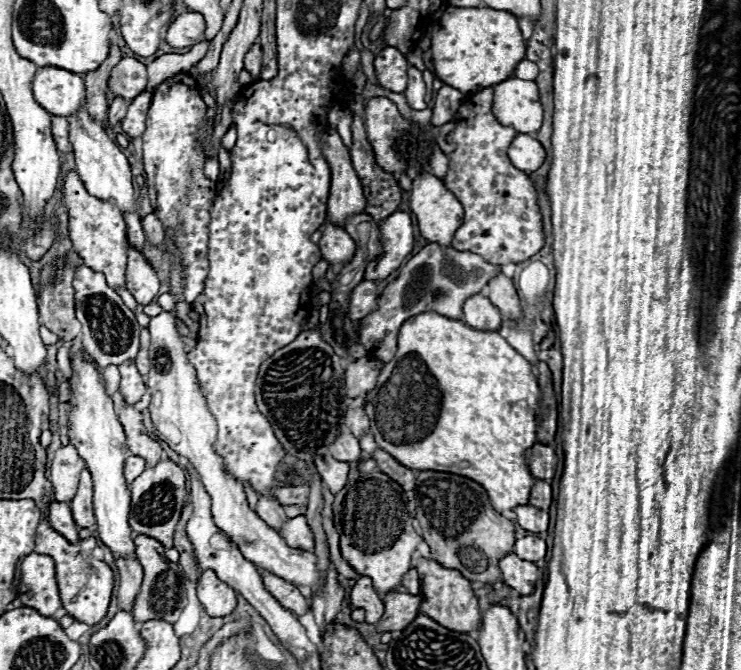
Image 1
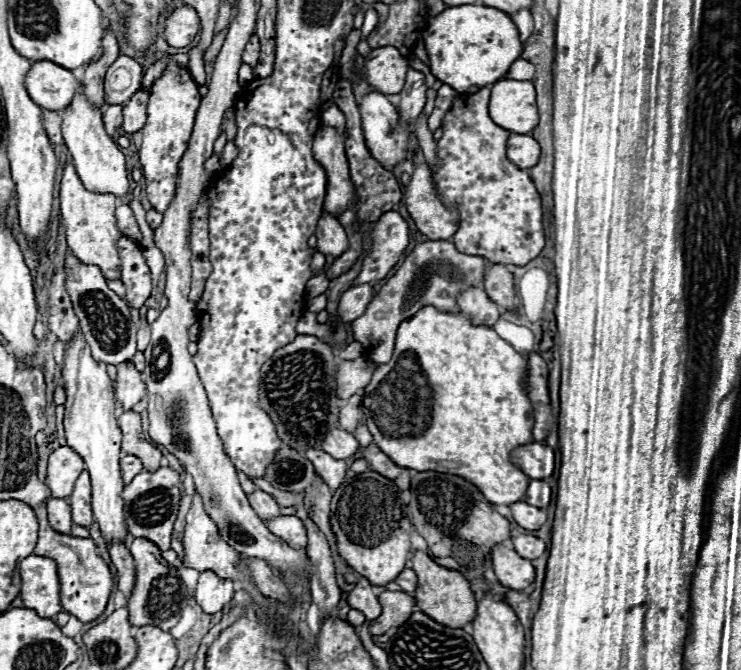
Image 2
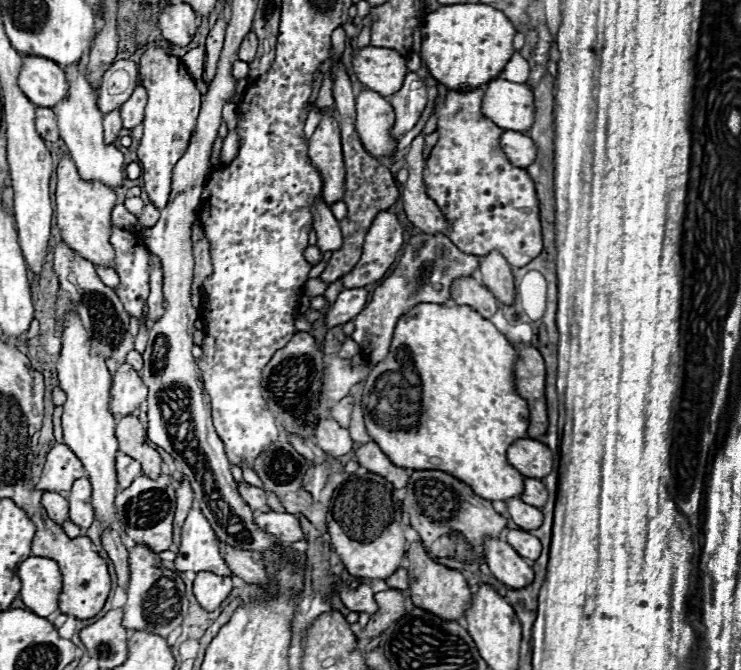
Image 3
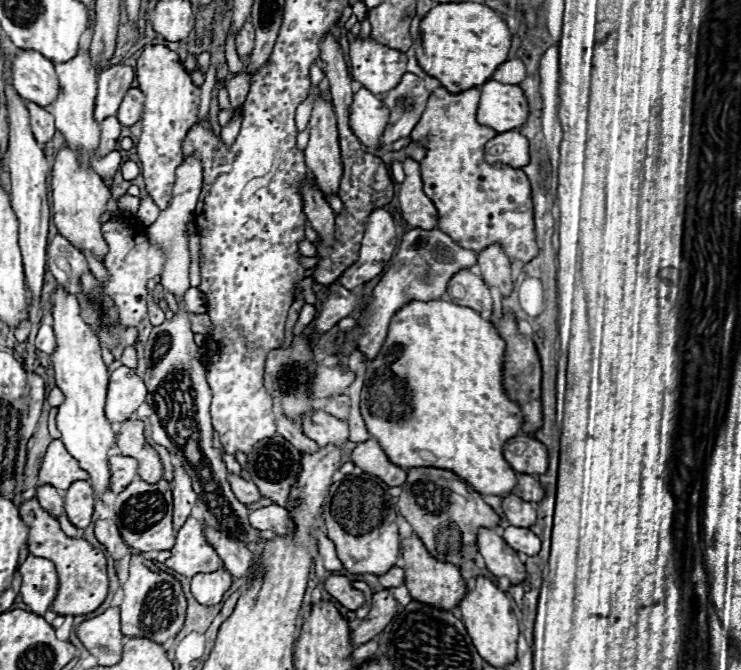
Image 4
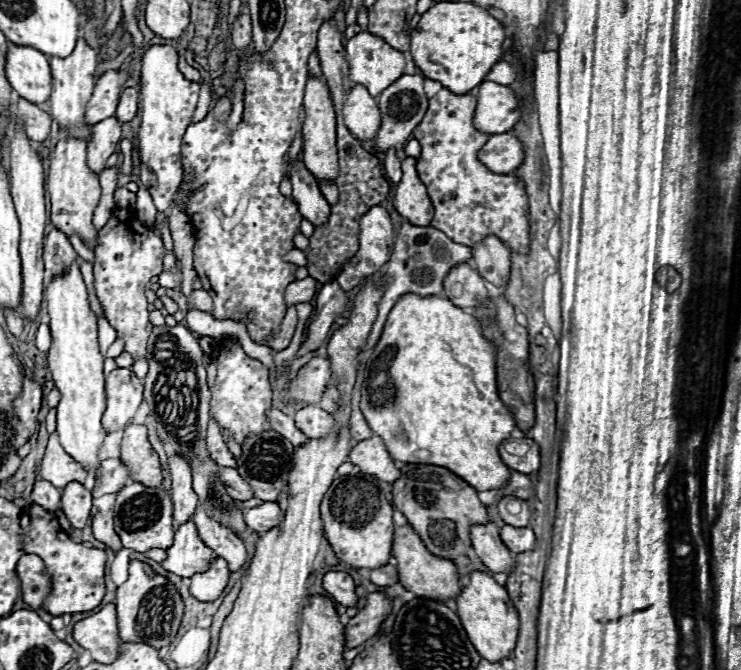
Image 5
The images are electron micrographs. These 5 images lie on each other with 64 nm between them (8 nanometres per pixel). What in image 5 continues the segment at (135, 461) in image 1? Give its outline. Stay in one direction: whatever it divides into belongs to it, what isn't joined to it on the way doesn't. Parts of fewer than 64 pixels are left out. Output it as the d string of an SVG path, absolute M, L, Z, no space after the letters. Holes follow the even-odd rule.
M108 458L100 466L100 480L96 480L92 494L94 498L104 494L118 494L128 480L130 480L130 472L126 464L120 458Z

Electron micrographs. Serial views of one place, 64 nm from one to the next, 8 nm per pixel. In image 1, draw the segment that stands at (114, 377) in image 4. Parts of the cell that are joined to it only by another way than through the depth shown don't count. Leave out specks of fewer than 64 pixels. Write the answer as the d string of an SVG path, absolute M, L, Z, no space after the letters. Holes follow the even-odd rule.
M128 360L124 364L120 364L120 374L122 374L122 382L120 382L120 392L126 398L128 404L136 404L142 394L146 392L146 384L136 368L134 360Z

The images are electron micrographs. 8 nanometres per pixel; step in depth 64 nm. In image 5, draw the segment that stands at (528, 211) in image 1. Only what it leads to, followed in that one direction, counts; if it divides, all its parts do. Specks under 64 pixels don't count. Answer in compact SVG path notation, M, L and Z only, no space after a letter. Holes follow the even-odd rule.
M442 88L430 98L424 120L412 132L422 146L418 174L434 204L434 220L430 226L468 248L478 246L486 236L496 236L510 252L528 254L530 224L526 184L516 174L496 174L478 160L480 148L492 134L474 128L474 110L476 96L472 92L456 96Z

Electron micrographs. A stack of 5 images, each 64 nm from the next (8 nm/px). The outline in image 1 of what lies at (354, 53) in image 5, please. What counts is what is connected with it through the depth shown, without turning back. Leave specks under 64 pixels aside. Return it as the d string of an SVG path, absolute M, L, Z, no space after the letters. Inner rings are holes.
M392 46L384 48L382 52L376 54L374 68L376 68L376 74L378 74L380 86L384 86L384 88L388 88L396 94L402 94L406 90L408 62L406 62L402 52L398 52Z

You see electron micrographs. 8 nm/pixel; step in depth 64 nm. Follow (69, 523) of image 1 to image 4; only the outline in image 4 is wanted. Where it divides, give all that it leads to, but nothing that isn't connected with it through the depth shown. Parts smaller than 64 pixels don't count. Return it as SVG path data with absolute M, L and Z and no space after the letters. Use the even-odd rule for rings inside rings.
M40 486L36 492L36 498L44 510L48 510L54 518L60 518L64 514L64 498L60 492L52 486Z

